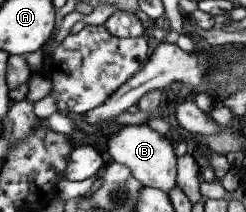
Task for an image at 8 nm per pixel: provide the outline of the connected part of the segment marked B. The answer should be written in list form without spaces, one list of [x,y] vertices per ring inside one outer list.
[[[146,123],[122,126],[120,130],[107,134],[100,146],[108,161],[128,166],[139,183],[150,188],[159,188],[167,194],[173,188],[178,188],[177,158],[173,149],[165,136],[161,136]]]

